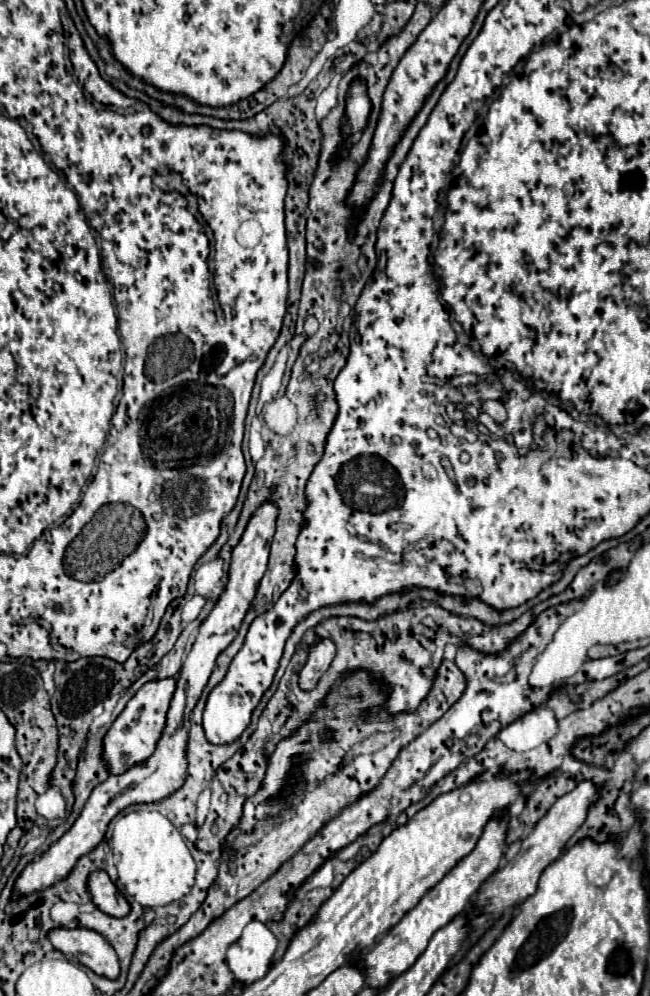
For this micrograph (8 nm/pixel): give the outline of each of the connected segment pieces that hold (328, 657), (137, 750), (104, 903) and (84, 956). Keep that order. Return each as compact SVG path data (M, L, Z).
M317 638L309 650L307 650L309 658L299 674L299 684L303 690L311 690L315 688L317 680L321 678L321 674L329 668L333 656L335 656L335 644L331 638Z
M161 678L161 680L151 680L141 686L141 690L127 702L125 710L117 716L117 720L111 724L103 738L103 762L107 764L107 772L117 776L127 772L133 766L145 764L151 754L157 748L159 736L163 734L165 720L167 720L167 710L171 696L175 692L177 678Z
M103 870L91 872L89 878L87 878L87 888L89 888L93 904L101 912L105 912L109 916L115 916L115 918L123 918L123 916L129 914L131 908L129 908L127 900L115 888L115 884L109 880L107 872L103 872Z
M53 928L47 938L55 950L63 954L73 954L83 966L91 968L95 974L107 976L111 980L119 976L119 960L115 950L95 930Z

